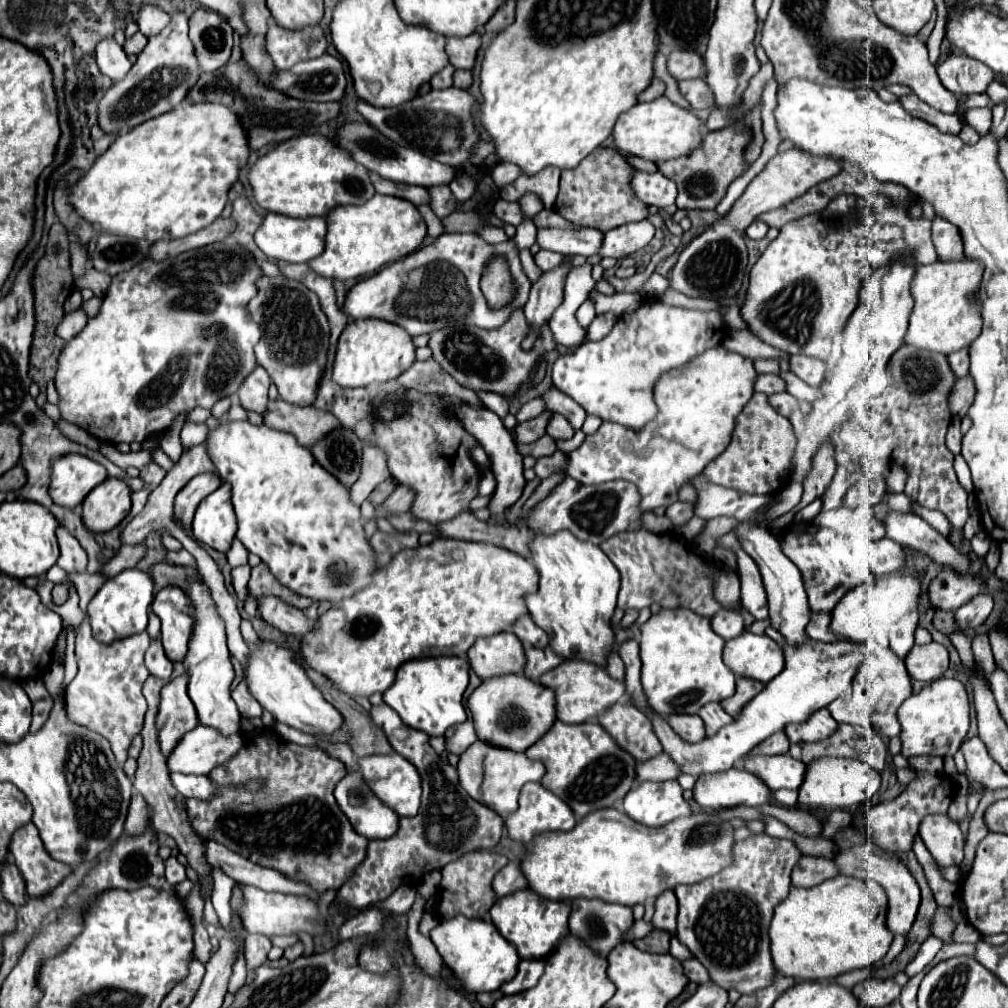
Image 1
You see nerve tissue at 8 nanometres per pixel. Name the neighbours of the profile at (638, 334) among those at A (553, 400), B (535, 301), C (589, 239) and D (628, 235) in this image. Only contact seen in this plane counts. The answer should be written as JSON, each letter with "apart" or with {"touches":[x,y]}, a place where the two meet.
{"A":{"touches":[571,398]},"B":"apart","C":"apart","D":"apart"}

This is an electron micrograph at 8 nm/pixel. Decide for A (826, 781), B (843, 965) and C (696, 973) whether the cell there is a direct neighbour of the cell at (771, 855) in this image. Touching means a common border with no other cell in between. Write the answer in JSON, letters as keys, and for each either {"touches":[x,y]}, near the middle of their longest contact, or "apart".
{"A":"apart","B":{"touches":[768,933]},"C":{"touches":[703,965]}}

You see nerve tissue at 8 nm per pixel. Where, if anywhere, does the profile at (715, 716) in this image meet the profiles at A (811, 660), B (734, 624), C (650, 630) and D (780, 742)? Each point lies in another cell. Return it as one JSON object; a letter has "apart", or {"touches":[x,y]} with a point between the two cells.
{"A":{"touches":[719,729]},"B":"apart","C":{"touches":[707,703]},"D":"apart"}

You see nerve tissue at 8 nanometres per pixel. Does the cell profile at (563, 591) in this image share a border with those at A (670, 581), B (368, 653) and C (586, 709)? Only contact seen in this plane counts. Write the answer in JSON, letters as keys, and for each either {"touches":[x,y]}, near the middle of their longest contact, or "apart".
{"A":{"touches":[617,571]},"B":{"touches":[538,584]},"C":{"touches":[587,661]}}

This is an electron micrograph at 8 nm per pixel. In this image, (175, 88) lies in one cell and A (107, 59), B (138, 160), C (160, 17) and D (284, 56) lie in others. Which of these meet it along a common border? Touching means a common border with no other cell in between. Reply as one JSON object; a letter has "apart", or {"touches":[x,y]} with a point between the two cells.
{"A":{"touches":[125,76]},"B":{"touches":[157,116]},"C":{"touches":[162,29]},"D":"apart"}

